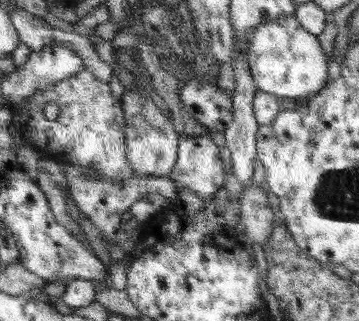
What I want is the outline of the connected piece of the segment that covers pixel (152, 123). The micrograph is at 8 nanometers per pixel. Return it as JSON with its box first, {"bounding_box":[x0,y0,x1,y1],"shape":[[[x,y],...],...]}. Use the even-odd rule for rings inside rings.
{"bounding_box":[121,91,178,178],"shape":[[[124,91],[121,96],[123,114],[126,116],[127,161],[135,170],[135,178],[165,177],[171,173],[176,162],[178,134],[170,126],[168,118],[160,112],[160,108],[152,102],[150,96],[140,96],[138,91]]]}

